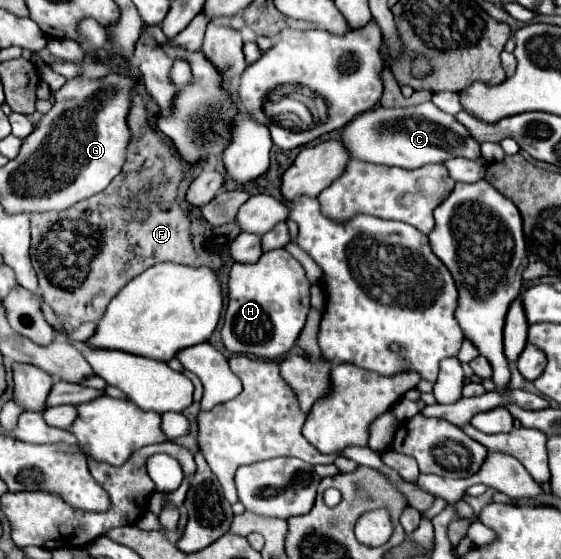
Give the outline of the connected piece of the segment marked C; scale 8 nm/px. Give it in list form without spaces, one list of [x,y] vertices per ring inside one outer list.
[[[431,101],[415,107],[385,109],[375,107],[357,115],[341,133],[343,143],[351,151],[353,159],[395,165],[403,169],[417,169],[429,163],[445,163],[453,157],[479,159],[479,143],[467,133],[467,129],[449,113],[437,109]]]

